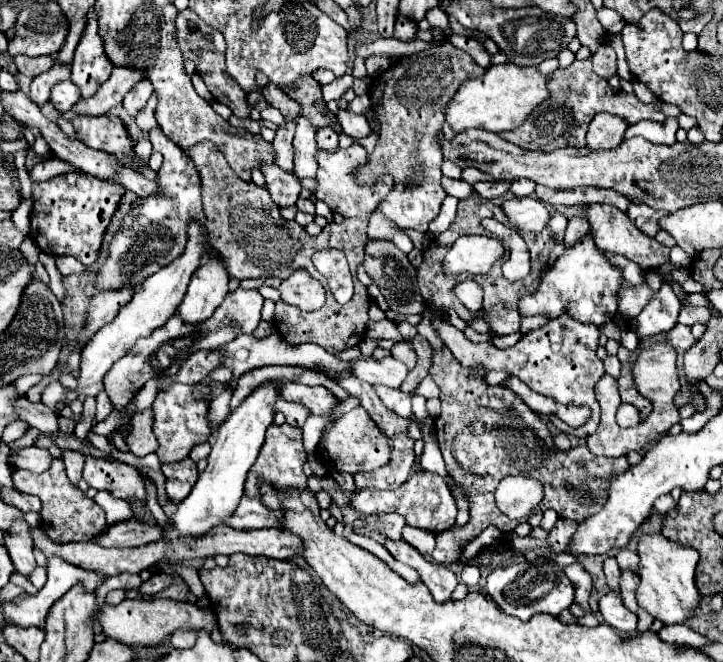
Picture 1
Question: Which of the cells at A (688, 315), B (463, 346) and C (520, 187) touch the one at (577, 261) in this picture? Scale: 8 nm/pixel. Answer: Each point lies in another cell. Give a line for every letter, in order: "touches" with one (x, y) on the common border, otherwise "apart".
A: apart
B: touches (575, 319)
C: apart

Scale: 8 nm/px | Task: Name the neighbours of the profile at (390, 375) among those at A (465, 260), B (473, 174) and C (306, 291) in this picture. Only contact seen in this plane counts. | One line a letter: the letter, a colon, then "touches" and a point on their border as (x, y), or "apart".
A: apart
B: apart
C: apart

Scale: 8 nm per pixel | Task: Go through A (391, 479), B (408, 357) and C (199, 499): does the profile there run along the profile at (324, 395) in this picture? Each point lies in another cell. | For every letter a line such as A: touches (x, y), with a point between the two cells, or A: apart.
A: apart
B: apart
C: touches (277, 389)

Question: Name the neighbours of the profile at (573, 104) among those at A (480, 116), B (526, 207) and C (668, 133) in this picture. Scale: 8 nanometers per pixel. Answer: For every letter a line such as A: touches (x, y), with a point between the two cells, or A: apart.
A: touches (532, 110)
B: apart
C: touches (648, 120)

